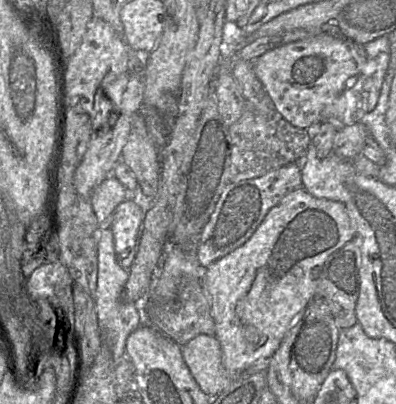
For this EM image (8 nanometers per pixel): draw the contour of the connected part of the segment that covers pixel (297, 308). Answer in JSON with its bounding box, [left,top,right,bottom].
[203,186,355,374]

